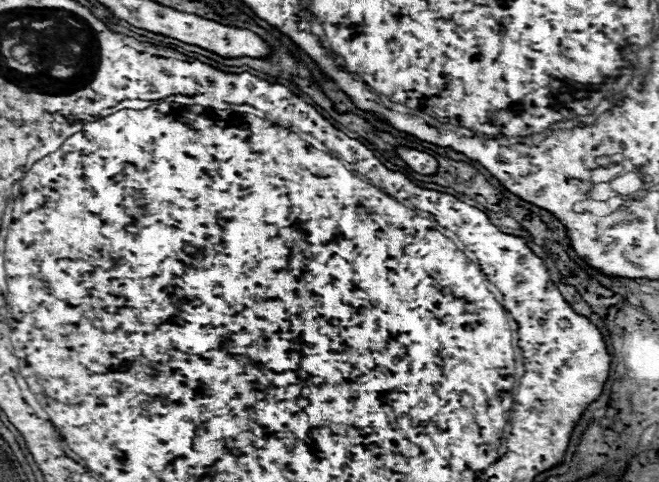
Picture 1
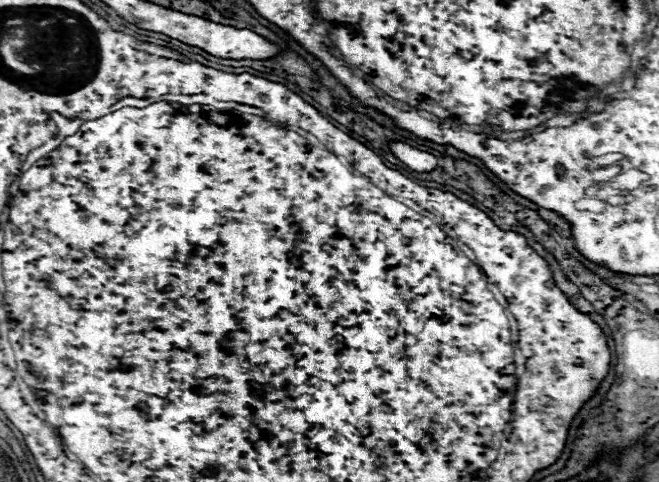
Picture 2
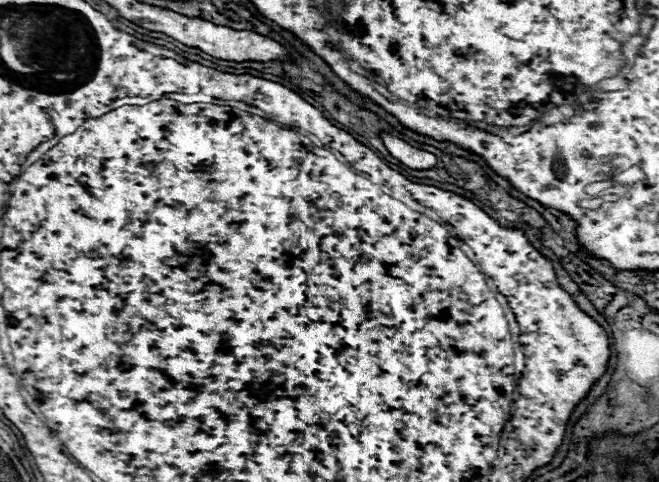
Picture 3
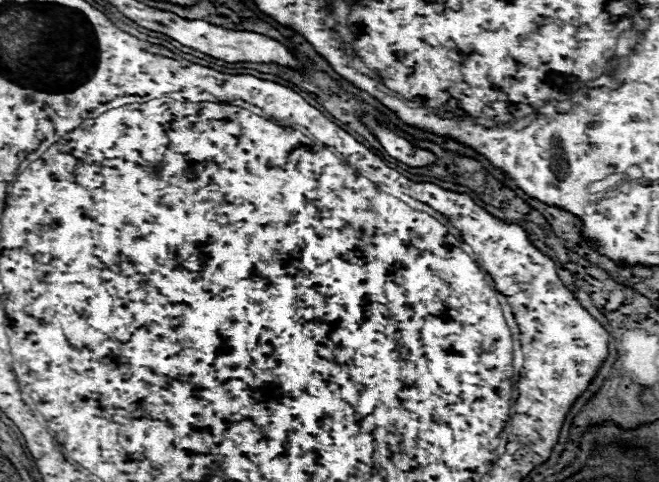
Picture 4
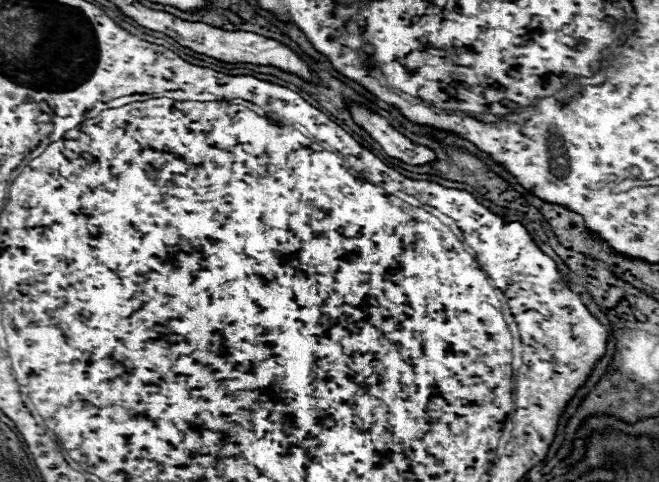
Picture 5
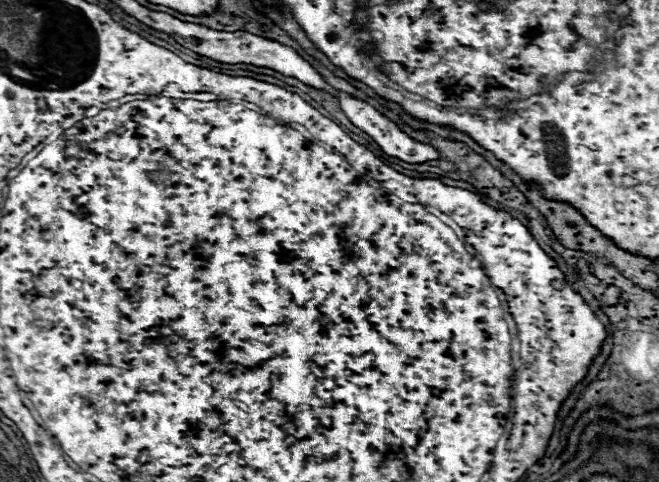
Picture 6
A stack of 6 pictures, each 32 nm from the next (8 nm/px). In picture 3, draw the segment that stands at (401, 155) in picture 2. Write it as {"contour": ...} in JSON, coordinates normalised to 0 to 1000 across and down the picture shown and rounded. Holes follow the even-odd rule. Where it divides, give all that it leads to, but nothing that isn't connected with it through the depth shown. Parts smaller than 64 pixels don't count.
{"contour":[[[580,274],[577,286],[580,286],[586,311],[592,315],[592,324],[607,332],[610,340],[616,340],[622,349],[631,349],[631,353],[643,353],[643,349],[662,344],[662,324],[646,315],[646,311],[634,311],[634,307],[622,303],[619,295],[613,295],[607,286],[598,286],[595,278],[586,278],[586,274]]]}

